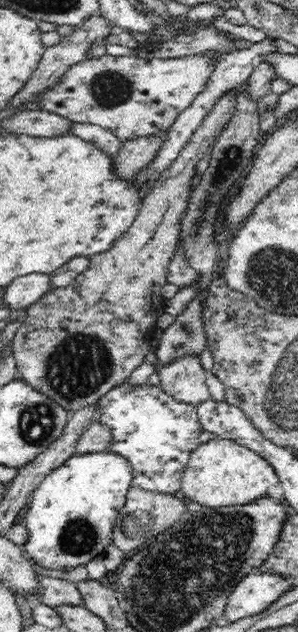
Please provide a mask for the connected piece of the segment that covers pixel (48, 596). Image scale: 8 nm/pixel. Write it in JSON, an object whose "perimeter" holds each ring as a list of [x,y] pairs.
{"perimeter":[[[38,575],[38,582],[42,591],[35,598],[28,598],[34,604],[36,602],[56,608],[58,605],[84,606],[84,598],[77,588],[77,583],[60,578]]]}

